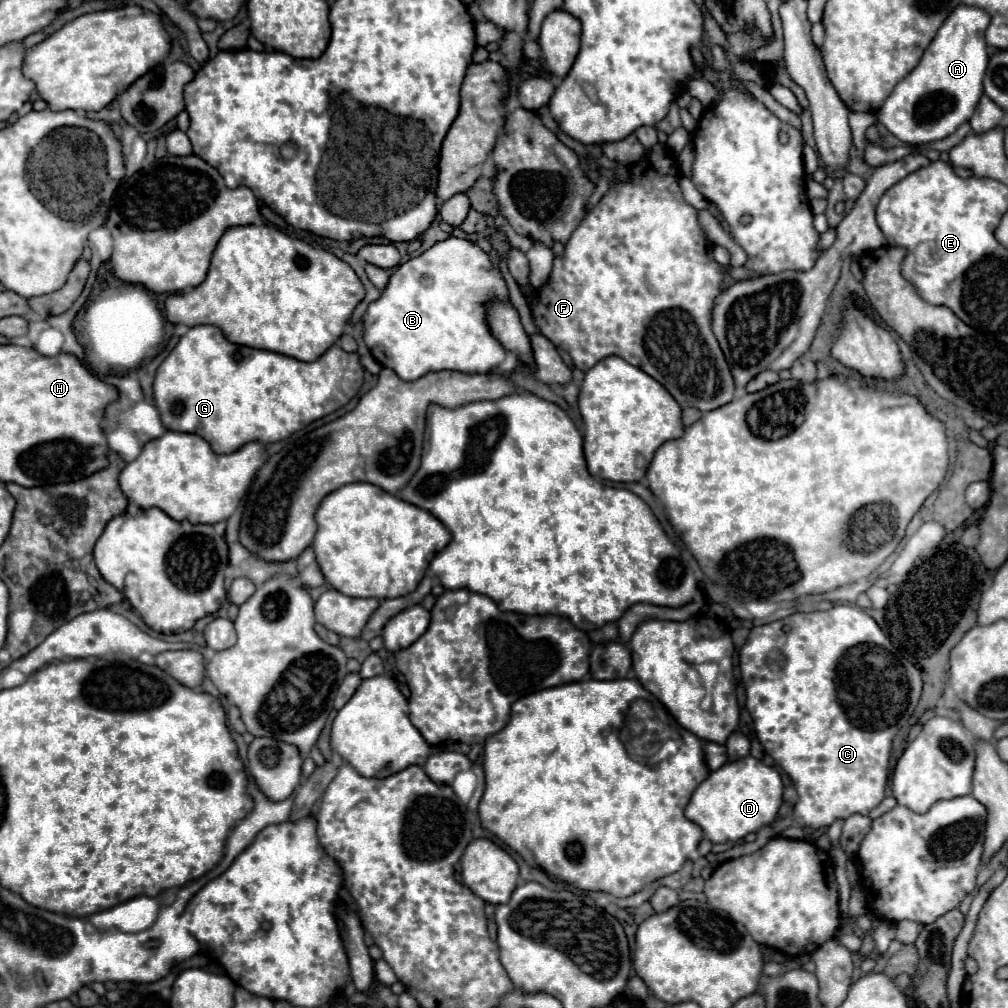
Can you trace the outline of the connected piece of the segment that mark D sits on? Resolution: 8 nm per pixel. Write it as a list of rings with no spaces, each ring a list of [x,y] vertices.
[[[744,756],[744,760],[734,760],[724,764],[724,768],[718,768],[716,772],[710,772],[710,776],[694,790],[690,804],[686,806],[686,818],[696,822],[704,834],[710,838],[712,844],[718,842],[736,842],[742,840],[746,834],[750,832],[758,832],[762,826],[768,826],[770,822],[774,822],[778,808],[782,804],[782,794],[784,794],[784,784],[782,778],[778,774],[776,768],[766,766],[762,760],[754,758],[754,756]]]

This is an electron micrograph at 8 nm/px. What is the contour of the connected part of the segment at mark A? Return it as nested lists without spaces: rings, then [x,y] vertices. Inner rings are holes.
[[[966,4],[956,6],[924,50],[918,66],[896,84],[892,94],[876,112],[878,122],[906,144],[930,144],[950,136],[962,122],[970,120],[982,96],[982,78],[988,66],[984,40],[988,20],[990,16],[982,8]]]

